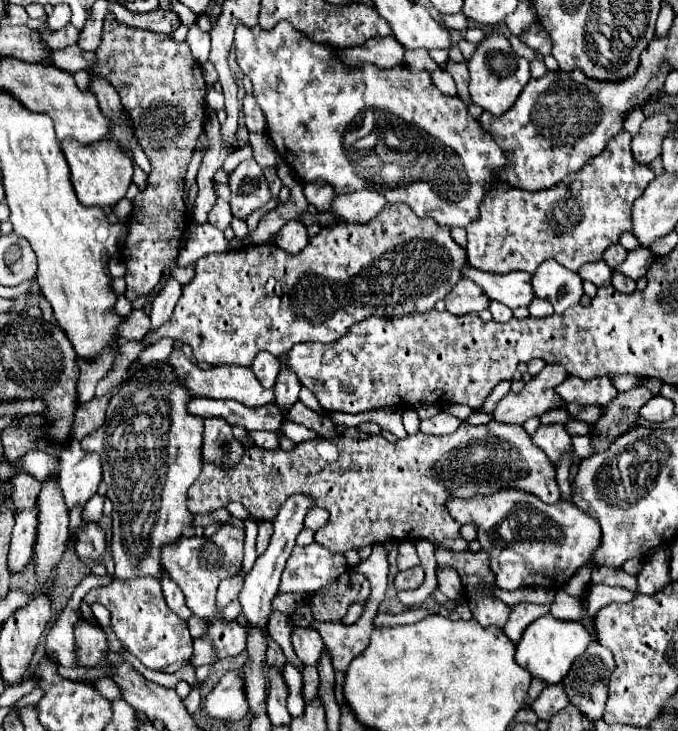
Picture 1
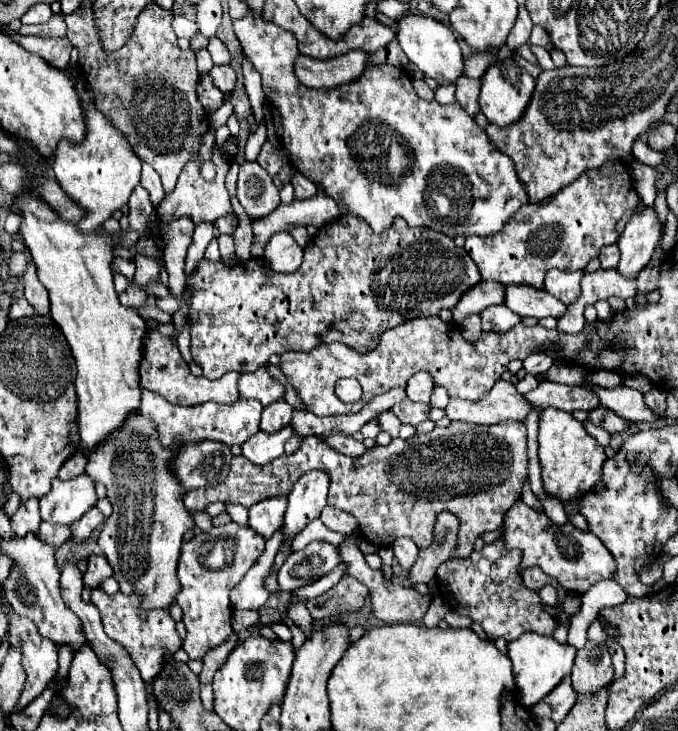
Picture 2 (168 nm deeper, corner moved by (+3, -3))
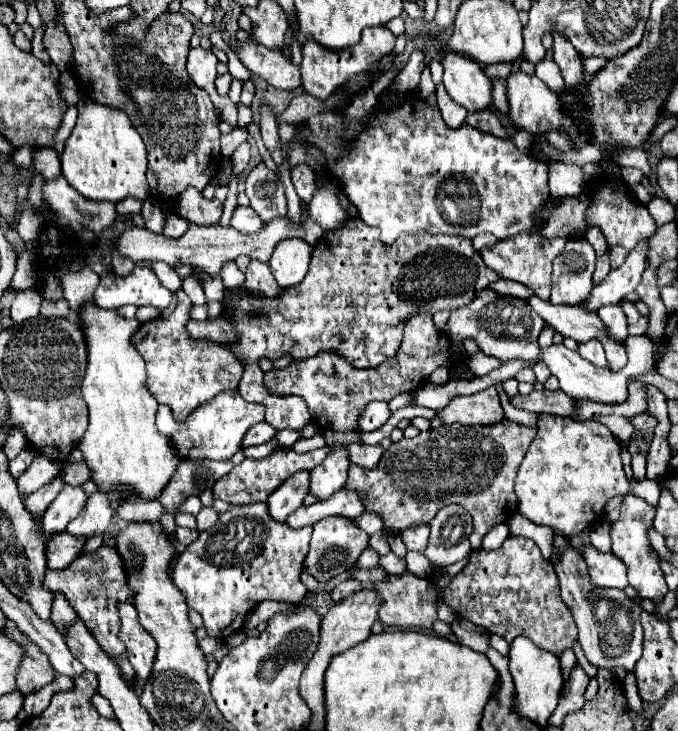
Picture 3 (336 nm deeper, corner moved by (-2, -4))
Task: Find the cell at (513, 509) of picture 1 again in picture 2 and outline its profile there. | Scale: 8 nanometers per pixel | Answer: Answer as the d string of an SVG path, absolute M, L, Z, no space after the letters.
M524 501L514 503L514 507L504 513L500 533L500 539L506 543L508 549L522 551L520 573L524 573L530 567L540 567L546 575L556 579L566 591L574 593L586 593L592 583L612 577L616 563L610 551L604 547L604 543L600 543L596 535L592 535L592 531L582 531L572 523L556 525L548 519L546 513L528 507Z

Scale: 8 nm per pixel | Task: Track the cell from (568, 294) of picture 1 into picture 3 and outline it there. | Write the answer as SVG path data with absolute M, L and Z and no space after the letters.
M575 238L575 240L567 240L563 252L557 256L557 260L553 260L553 290L551 290L551 304L581 304L581 300L585 300L585 296L589 296L591 288L593 288L593 270L595 270L595 250L593 246L585 240L585 238Z

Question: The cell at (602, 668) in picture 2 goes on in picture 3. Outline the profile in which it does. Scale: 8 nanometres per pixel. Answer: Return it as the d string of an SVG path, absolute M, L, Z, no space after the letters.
M567 548L557 558L555 572L561 584L561 598L565 600L565 604L569 604L573 618L577 622L579 644L587 660L599 668L623 666L631 672L643 654L643 628L639 616L643 610L651 612L651 606L645 600L629 600L623 590L593 586L583 556L573 548Z

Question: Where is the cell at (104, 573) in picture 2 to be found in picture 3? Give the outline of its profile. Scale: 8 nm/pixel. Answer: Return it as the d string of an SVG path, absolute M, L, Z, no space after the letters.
M103 544L95 552L89 552L89 554L83 552L83 556L77 556L61 572L47 570L45 578L43 578L43 586L51 592L63 592L67 596L67 600L71 602L71 606L75 608L79 618L85 622L85 626L89 628L89 632L93 634L93 638L97 640L101 650L111 660L115 660L119 664L123 680L129 684L129 688L133 688L133 682L137 682L139 678L137 678L133 666L127 660L123 640L117 636L119 628L121 628L121 618L119 618L119 612L117 612L117 604L133 600L135 592L127 584L125 566L123 566L121 556L117 554L117 548L111 548L111 546Z

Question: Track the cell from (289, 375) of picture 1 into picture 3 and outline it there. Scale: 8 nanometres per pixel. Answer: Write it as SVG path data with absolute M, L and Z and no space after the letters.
M265 422L255 424L255 426L249 428L249 432L245 434L245 440L241 442L241 448L255 446L255 444L263 444L263 442L271 440L275 434L277 434L277 430L275 430L275 428L269 428L269 424L265 424Z

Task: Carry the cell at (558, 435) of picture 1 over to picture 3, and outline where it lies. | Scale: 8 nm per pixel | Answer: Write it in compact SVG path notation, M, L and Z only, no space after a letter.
M539 416L537 436L529 446L515 480L515 492L519 498L519 514L535 524L553 528L555 534L573 538L581 534L591 524L603 520L605 504L619 494L631 492L631 482L625 478L621 464L621 446L615 442L607 426L599 422L577 424L575 420L563 416Z

